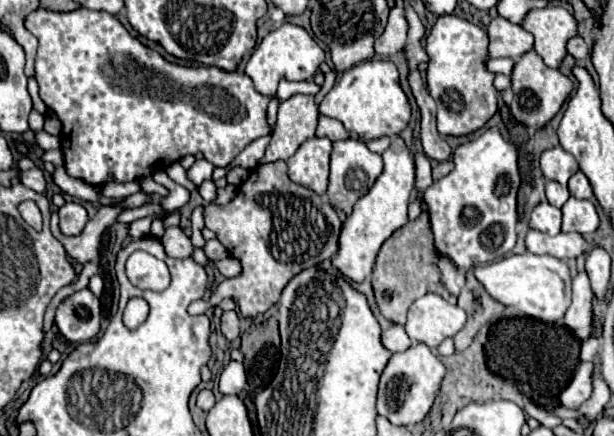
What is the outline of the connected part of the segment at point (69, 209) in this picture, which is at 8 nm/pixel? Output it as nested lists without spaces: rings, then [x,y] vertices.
[[[67,202],[59,208],[59,228],[65,236],[77,236],[87,224],[87,210],[79,202]]]

